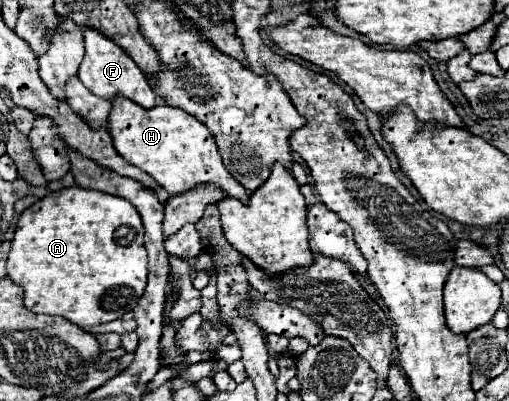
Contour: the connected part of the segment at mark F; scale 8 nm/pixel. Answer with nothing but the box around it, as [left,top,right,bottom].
[77,28,157,108]

